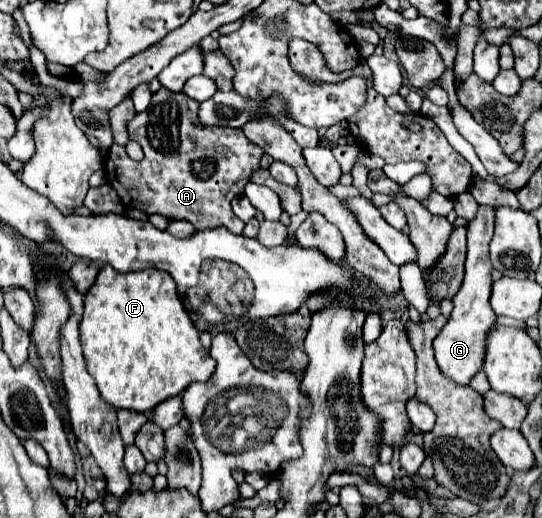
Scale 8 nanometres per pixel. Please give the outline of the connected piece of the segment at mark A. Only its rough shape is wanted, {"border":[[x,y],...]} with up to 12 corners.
{"border":[[160,88],[114,144],[128,208],[242,234],[230,208],[262,150]]}

